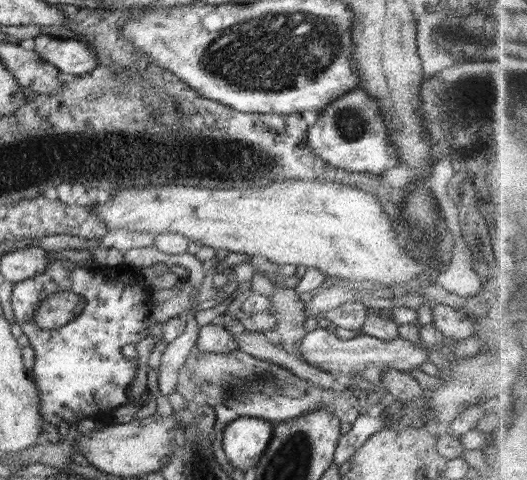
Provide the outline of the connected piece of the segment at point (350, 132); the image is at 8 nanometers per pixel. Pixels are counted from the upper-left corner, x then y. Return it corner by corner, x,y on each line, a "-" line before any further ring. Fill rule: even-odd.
355,87
321,110
315,124
307,129
307,140
321,160
348,172
379,174
401,166
399,152
395,144
391,144
391,128
387,126
375,96
361,88

